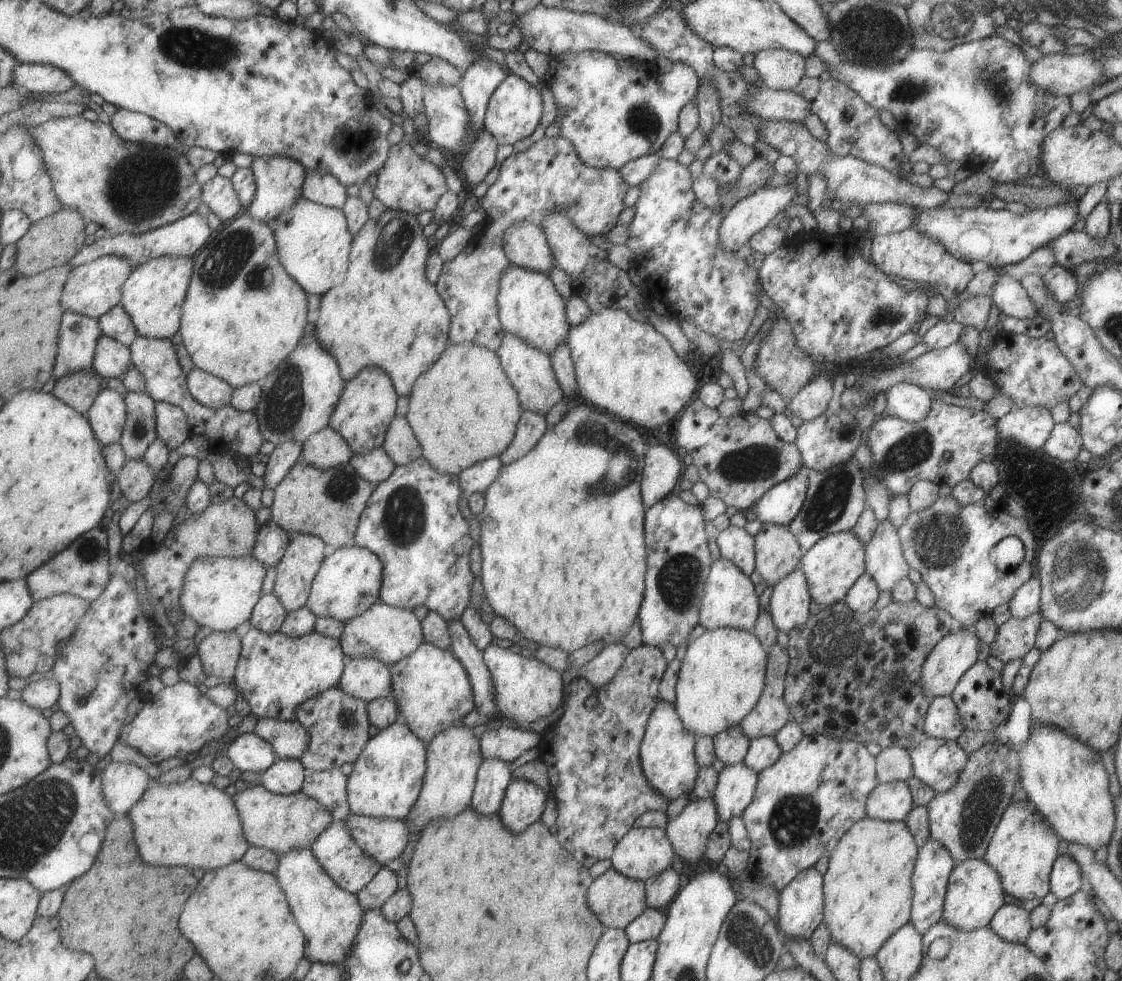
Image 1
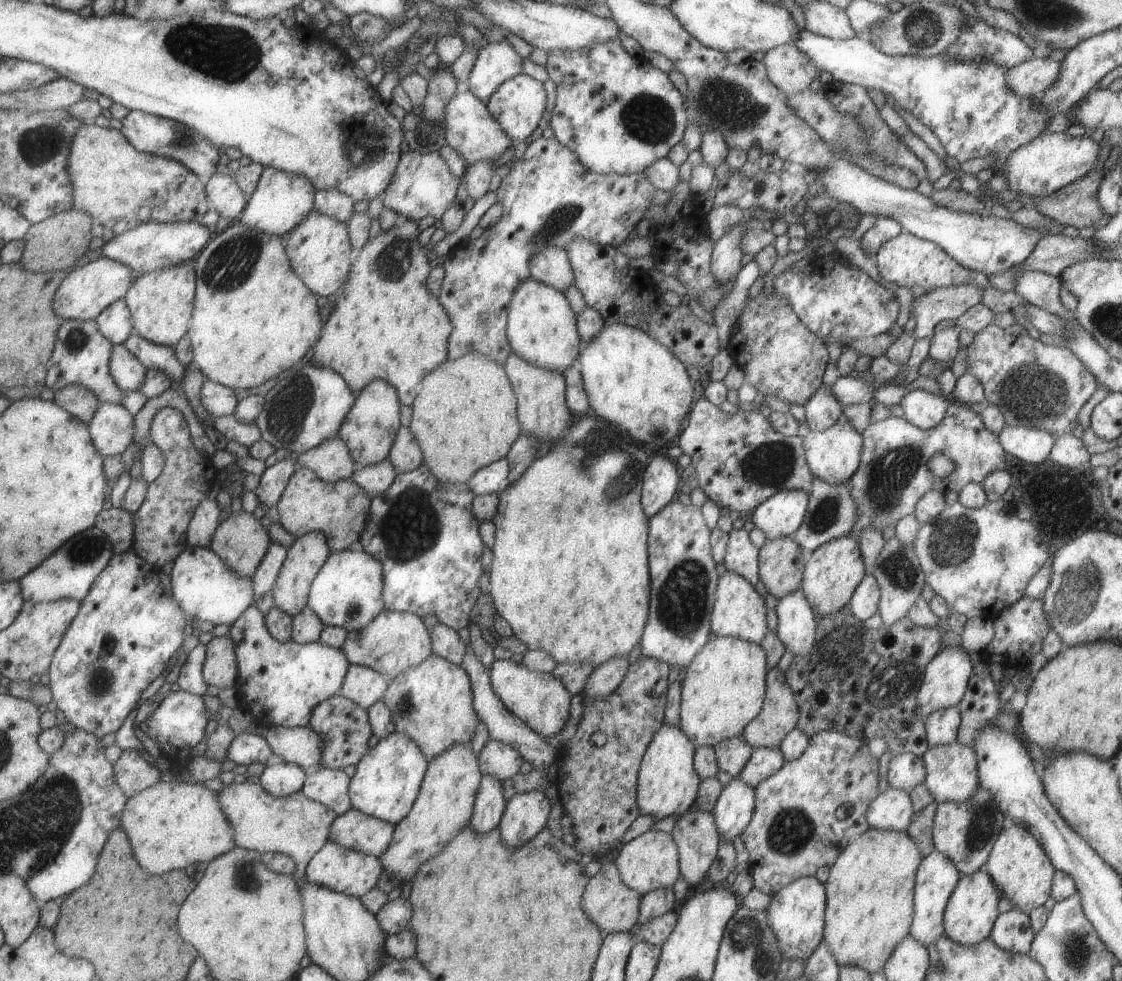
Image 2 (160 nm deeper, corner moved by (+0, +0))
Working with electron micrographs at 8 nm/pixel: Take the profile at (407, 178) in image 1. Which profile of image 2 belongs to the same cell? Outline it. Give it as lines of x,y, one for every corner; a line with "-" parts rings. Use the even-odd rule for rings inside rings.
409,150
401,154
397,161
391,182
383,192
382,206
413,222
418,222
425,216
432,216
439,222
442,214
455,202
455,190
460,181
461,178
451,174
437,151
422,155

